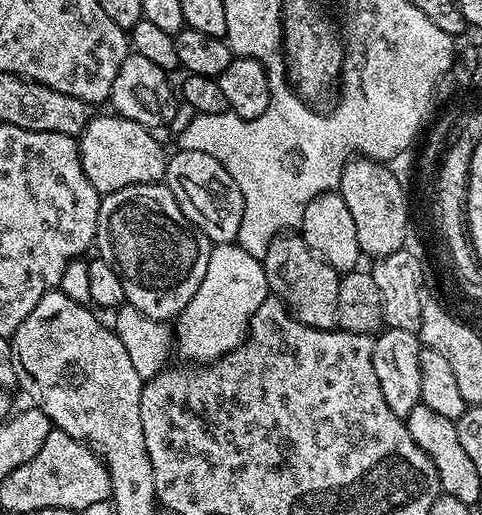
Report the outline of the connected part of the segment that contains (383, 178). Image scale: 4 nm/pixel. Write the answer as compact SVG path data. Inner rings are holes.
M355 156L347 162L337 188L344 204L348 204L348 212L352 212L352 220L356 223L356 240L360 240L363 255L370 260L377 260L403 249L407 245L406 229L411 229L412 226L412 206L408 201L408 190L406 192L401 180L390 168L389 165L375 162L373 158Z

